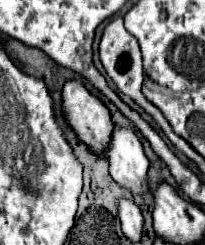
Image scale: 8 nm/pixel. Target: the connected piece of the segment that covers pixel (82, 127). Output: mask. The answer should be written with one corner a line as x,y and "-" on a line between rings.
67,81
63,87
61,109
77,139
87,145
93,155
105,155
115,127
107,107
79,81

